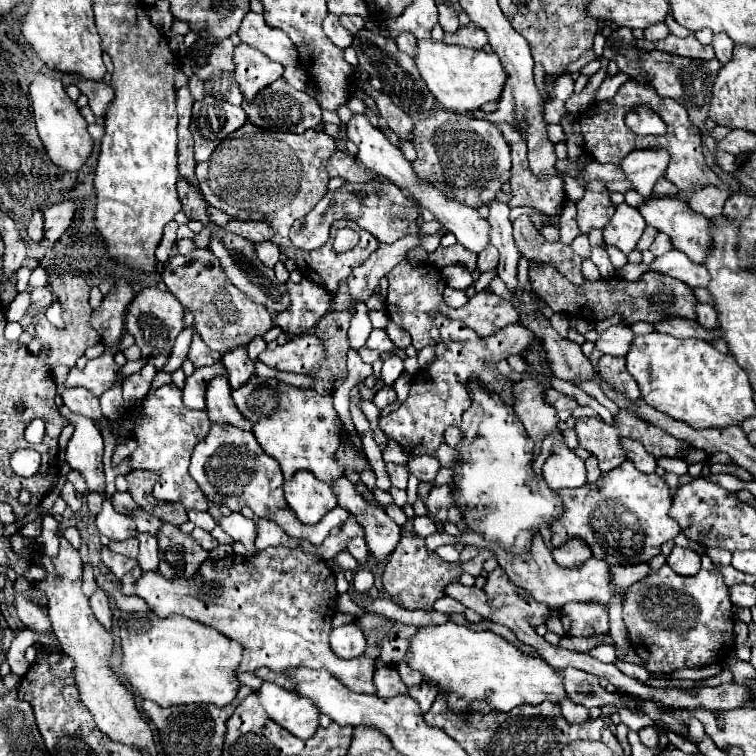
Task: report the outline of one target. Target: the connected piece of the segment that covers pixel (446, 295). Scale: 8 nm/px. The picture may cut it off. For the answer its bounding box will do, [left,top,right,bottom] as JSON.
[443,287,467,309]

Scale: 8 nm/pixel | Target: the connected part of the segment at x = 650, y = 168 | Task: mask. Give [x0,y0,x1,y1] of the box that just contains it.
[621,149,669,197]

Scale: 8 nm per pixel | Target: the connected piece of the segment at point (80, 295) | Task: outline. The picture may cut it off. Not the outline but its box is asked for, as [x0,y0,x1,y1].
[35,271,101,369]

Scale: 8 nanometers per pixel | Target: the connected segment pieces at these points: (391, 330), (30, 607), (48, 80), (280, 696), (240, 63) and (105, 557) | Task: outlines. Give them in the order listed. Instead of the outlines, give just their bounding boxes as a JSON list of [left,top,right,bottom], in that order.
[[387,321,411,349],[13,577,51,635],[29,73,93,171],[257,681,319,739],[235,43,283,99],[101,547,137,579]]

